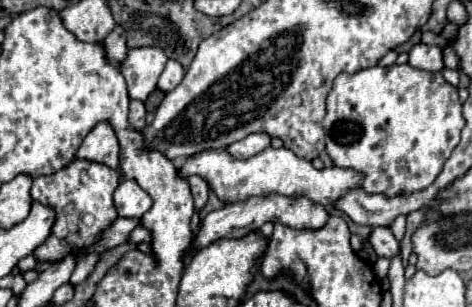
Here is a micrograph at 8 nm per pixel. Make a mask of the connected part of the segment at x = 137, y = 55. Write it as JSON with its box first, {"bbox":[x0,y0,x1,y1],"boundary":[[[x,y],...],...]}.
{"bbox":[121,47,167,101],"boundary":[[[159,47],[129,49],[127,59],[121,63],[121,73],[129,87],[129,97],[145,101],[157,87],[167,57]]]}

